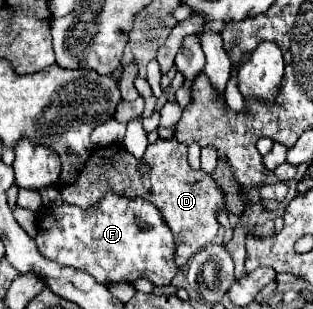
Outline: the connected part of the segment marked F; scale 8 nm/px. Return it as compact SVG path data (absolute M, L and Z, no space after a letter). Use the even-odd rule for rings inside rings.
M107 193L101 197L99 203L95 203L89 209L81 209L77 205L43 205L37 211L37 235L35 235L35 245L39 253L55 261L63 267L73 267L77 271L89 273L97 283L109 285L115 281L125 281L133 283L139 277L149 279L153 285L171 285L173 277L177 275L179 267L175 263L175 237L165 223L163 215L159 209L145 201L145 199L133 199L117 193Z

